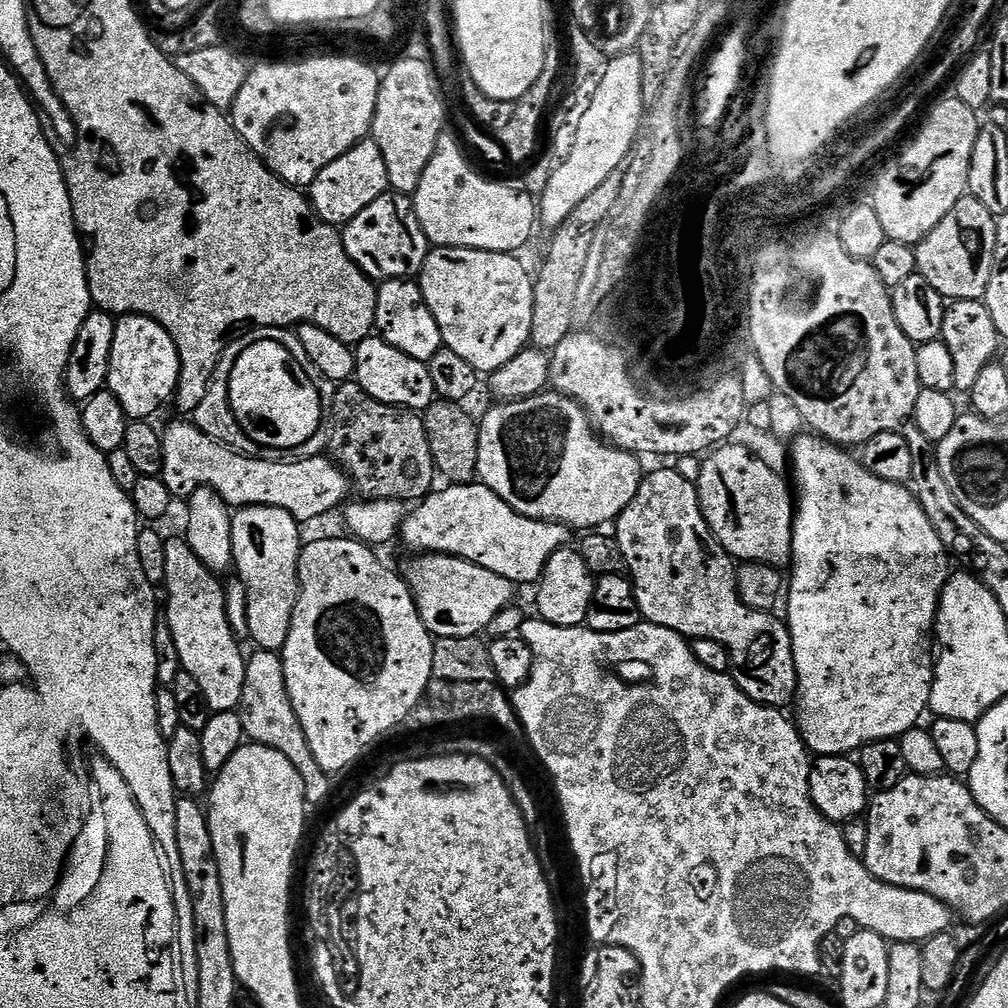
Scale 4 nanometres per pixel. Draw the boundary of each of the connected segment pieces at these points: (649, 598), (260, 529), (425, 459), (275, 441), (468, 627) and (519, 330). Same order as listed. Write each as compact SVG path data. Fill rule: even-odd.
M660 468L657 472L650 473L649 476L647 473L641 479L638 486L638 494L634 494L630 506L626 506L626 510L622 515L616 517L614 521L614 535L618 546L622 550L624 567L632 581L632 589L636 591L640 615L647 623L669 628L679 632L685 638L695 638L698 640L710 638L728 649L732 657L732 668L734 669L736 684L754 702L769 706L785 706L784 704L789 703L788 705L791 705L793 703L794 697L798 692L798 685L796 682L796 663L794 662L794 650L792 649L792 636L788 632L788 625L781 617L771 616L765 612L756 612L753 608L748 608L742 602L742 598L736 589L737 565L734 563L733 557L728 555L728 551L717 542L715 534L710 530L710 526L704 517L704 512L700 509L700 495L696 492L695 483L691 479L688 481L682 473L675 472L672 468Z
M246 508L235 511L231 522L231 548L233 567L247 593L246 614L248 616L248 632L256 643L257 649L265 652L280 652L286 646L286 638L290 634L293 610L296 609L300 596L299 567L303 544L299 536L299 521L281 508Z
M345 382L335 389L332 396L332 433L328 436L328 452L333 464L344 471L351 487L361 492L365 501L397 500L399 502L419 502L433 491L432 483L438 480L436 463L430 454L430 442L426 438L424 421L415 411L395 408L392 404L378 402L370 398L366 390L355 382Z
M271 339L245 348L234 362L228 379L228 401L234 410L234 418L238 418L238 426L242 426L242 430L246 430L249 438L261 449L300 448L320 428L320 392L304 373L305 365L292 357L290 349L276 343L275 339Z
M421 555L406 572L406 579L416 598L422 622L436 638L466 638L483 633L490 622L513 603L511 580L458 556Z
M433 247L428 253L424 269L420 271L418 283L426 306L430 306L430 314L434 314L434 322L438 322L438 330L444 339L443 347L454 350L454 354L459 354L461 358L466 358L466 362L470 362L470 366L474 366L477 373L491 374L494 370L498 370L498 366L506 366L506 362L510 362L510 358L514 358L519 352L524 351L526 345L532 339L532 319L534 318L534 280L524 269L524 264L515 255L506 252L483 252L482 250L474 250L473 248L437 248Z

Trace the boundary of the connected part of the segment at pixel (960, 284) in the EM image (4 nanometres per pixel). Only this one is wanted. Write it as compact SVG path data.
M966 194L926 234L926 238L915 245L916 271L938 290L945 301L983 300L990 286L990 274L994 270L994 254L996 253L996 222L982 202L978 202L971 194Z

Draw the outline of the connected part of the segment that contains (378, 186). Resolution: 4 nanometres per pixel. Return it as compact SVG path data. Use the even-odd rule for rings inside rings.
M365 138L323 168L310 186L310 199L317 216L324 223L343 226L362 214L370 202L386 191L389 191L388 175L386 162L382 162L382 150L378 150L371 138Z

